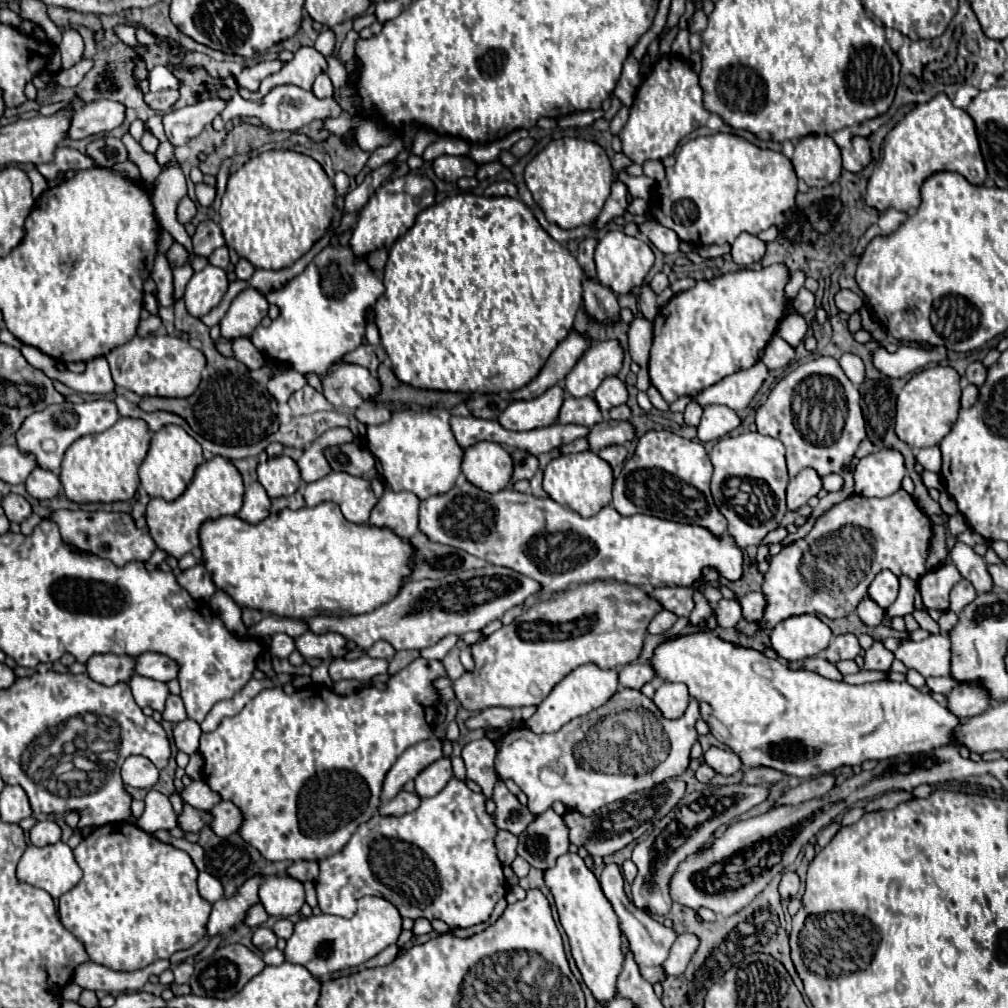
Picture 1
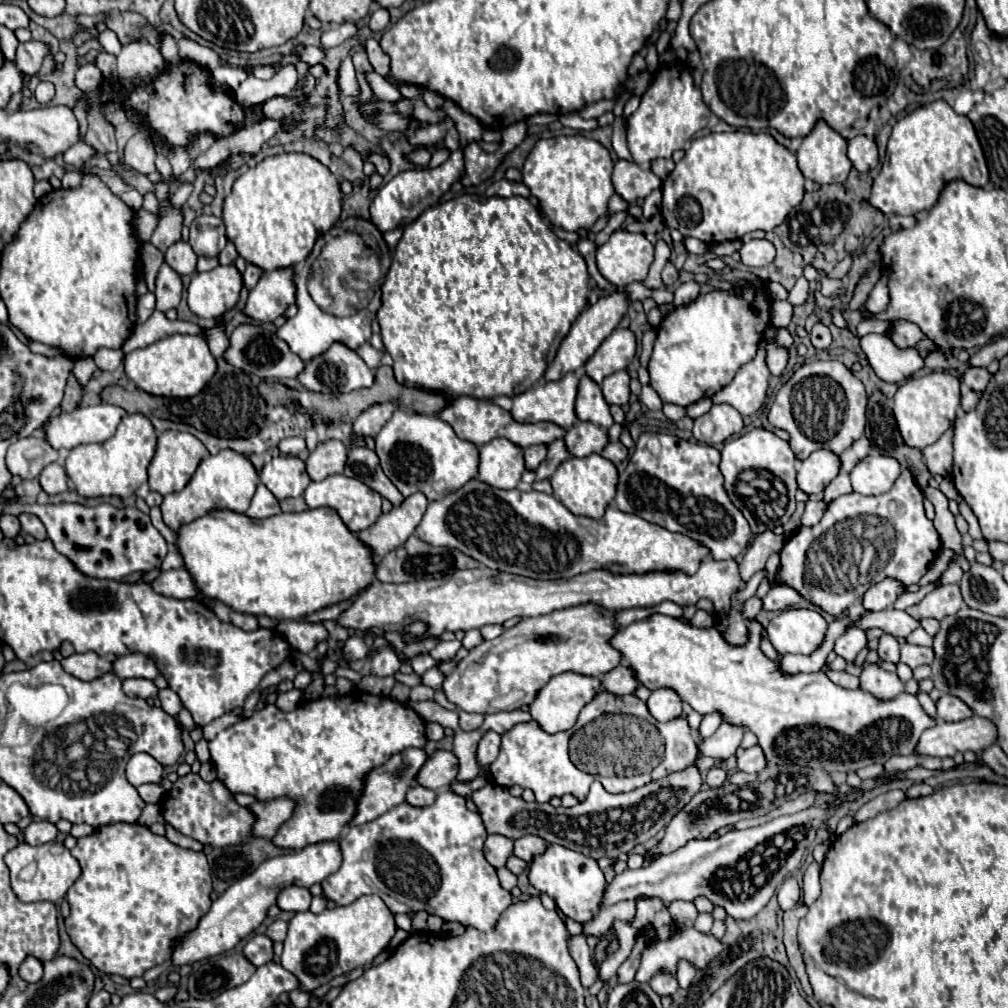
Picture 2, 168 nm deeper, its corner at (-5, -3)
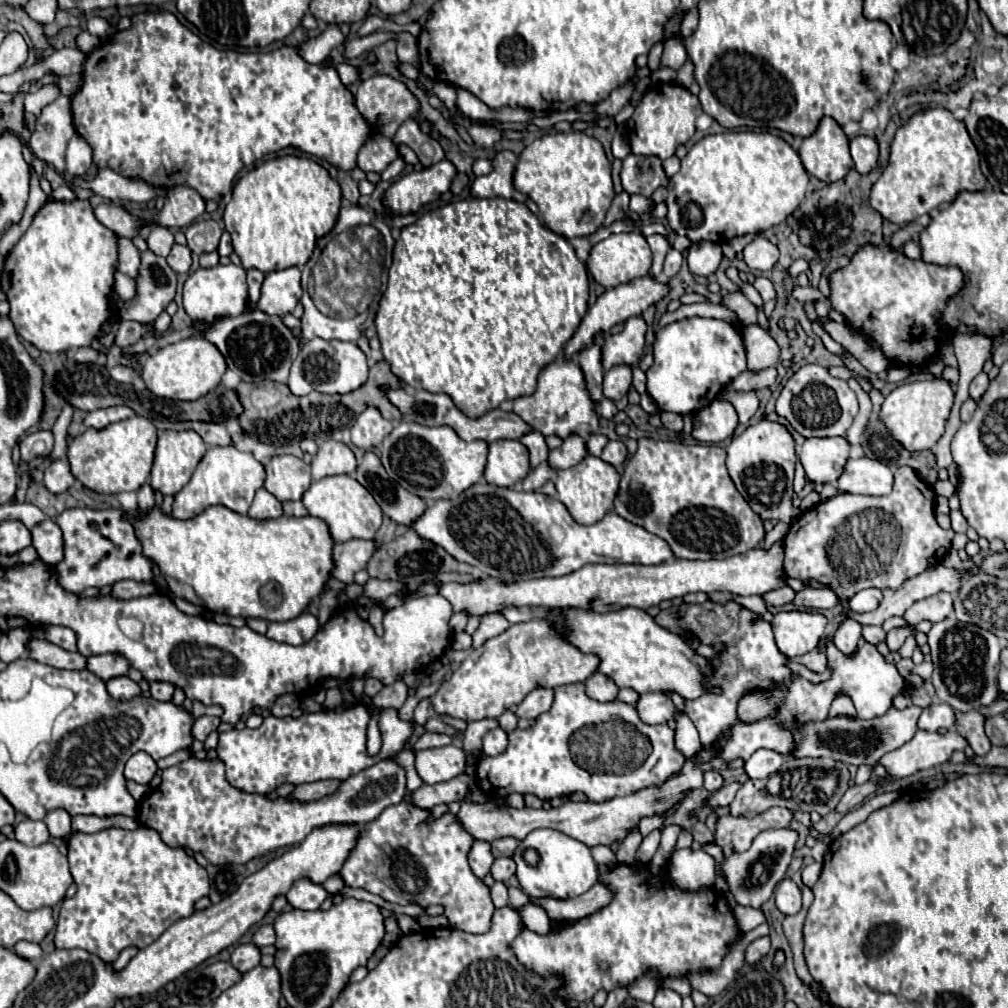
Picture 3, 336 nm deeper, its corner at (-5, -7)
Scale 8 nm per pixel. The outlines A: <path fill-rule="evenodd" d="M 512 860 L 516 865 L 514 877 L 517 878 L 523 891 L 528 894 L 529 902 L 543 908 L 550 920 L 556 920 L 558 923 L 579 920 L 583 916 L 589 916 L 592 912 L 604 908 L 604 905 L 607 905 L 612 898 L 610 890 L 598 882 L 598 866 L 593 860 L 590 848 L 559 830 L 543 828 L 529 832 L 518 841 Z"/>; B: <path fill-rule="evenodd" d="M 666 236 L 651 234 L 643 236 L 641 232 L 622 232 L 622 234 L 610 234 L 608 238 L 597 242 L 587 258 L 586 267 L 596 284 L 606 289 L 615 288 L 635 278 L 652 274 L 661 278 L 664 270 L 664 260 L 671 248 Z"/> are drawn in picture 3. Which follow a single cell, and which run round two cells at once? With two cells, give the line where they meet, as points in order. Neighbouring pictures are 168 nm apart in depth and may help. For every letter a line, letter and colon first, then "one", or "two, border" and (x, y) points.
A: two, border (597, 880), (583, 893), (573, 897), (559, 898), (548, 895), (528, 895)
B: two, border (646, 237), (651, 253), (650, 272)

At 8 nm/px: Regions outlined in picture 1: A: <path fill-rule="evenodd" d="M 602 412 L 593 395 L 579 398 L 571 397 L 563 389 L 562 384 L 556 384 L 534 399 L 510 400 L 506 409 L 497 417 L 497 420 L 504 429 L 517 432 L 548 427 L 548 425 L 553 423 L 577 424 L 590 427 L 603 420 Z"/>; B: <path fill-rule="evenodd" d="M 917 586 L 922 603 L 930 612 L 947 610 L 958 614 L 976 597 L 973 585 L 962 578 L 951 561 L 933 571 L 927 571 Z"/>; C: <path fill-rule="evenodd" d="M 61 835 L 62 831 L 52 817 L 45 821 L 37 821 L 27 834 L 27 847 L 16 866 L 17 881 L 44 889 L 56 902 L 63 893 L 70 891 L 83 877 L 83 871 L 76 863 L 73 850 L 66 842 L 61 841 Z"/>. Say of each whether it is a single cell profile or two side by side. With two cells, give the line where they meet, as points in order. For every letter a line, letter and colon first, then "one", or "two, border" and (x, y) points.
A: two, border (568, 395), (563, 400), (559, 409), (557, 422)
B: two, border (963, 578), (960, 578), (949, 591), (947, 610)
C: two, border (60, 840), (44, 846), (28, 843)

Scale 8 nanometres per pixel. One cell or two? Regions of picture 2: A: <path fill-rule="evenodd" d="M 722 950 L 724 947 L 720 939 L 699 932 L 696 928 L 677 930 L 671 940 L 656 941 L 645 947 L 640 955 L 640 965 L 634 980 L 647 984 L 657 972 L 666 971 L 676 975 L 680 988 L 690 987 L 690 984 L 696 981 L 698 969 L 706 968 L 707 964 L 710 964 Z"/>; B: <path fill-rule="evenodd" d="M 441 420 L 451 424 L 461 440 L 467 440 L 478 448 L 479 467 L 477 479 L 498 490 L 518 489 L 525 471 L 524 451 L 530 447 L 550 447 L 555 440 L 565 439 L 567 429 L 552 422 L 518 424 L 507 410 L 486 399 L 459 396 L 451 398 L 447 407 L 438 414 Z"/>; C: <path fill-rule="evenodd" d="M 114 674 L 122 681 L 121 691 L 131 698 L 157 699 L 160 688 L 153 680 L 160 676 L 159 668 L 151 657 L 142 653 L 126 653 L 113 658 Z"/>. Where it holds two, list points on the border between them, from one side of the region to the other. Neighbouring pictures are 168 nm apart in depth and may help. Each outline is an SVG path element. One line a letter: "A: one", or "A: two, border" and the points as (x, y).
A: two, border (697, 969), (687, 959), (681, 958), (675, 964), (676, 974)
B: two, border (479, 449), (484, 443), (494, 437), (502, 437), (524, 450)
C: two, border (121, 680), (131, 677), (143, 677), (152, 680)

